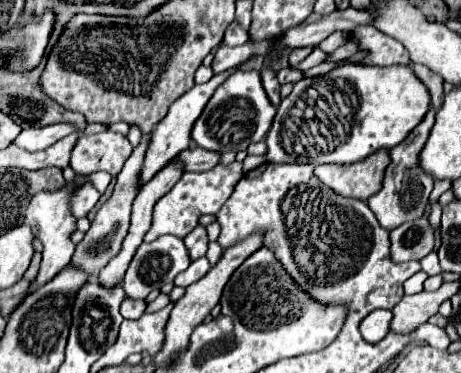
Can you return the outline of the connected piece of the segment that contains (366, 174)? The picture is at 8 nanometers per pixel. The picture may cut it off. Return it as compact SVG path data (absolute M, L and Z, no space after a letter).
M375 151L375 155L351 165L317 165L315 175L337 195L367 201L381 189L389 163L389 151Z

